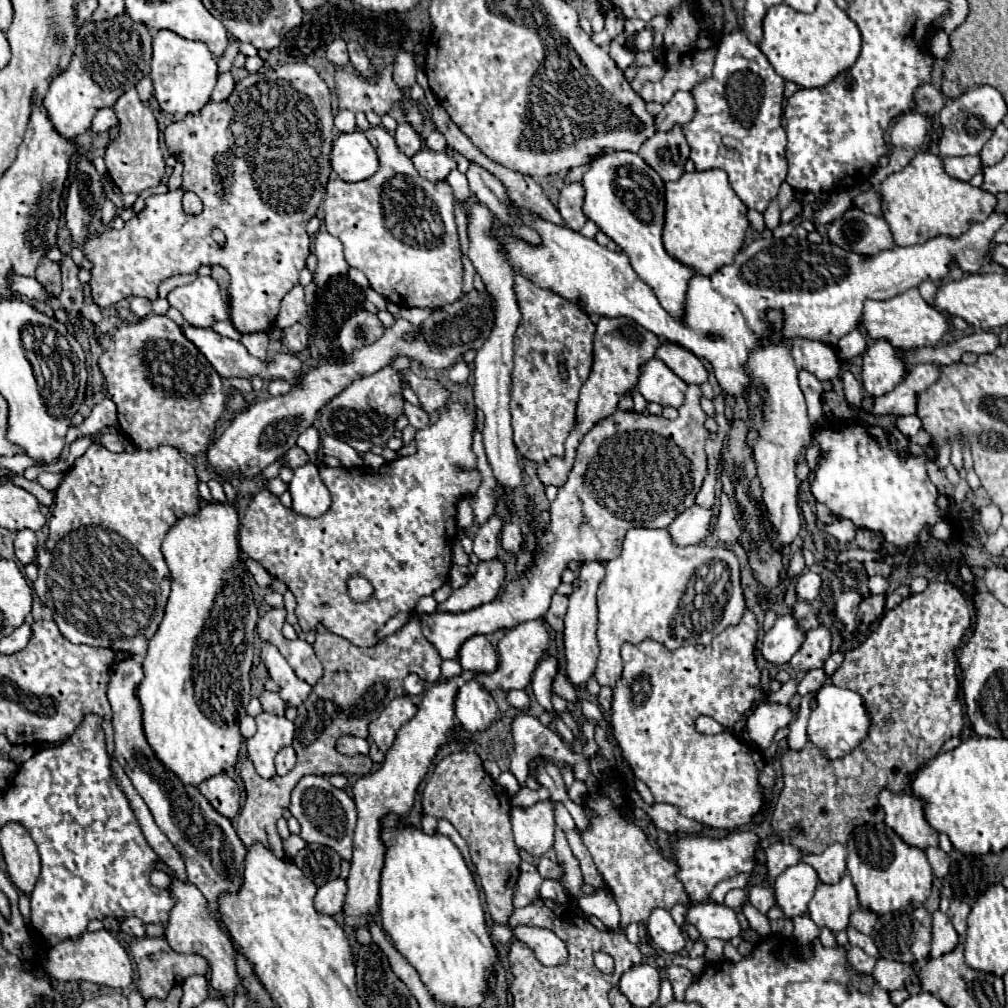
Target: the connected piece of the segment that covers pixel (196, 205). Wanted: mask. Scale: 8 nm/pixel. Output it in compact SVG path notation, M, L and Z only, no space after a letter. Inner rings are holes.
M186 192L182 202L184 202L184 210L186 210L188 214L200 214L200 212L202 212L202 202L200 202L200 198L198 198L196 194Z

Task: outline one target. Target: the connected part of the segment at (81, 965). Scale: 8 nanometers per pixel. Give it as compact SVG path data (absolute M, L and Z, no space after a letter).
M108 930L86 932L82 938L66 938L66 942L58 942L58 946L50 948L44 960L44 970L50 978L60 982L94 982L110 988L126 988L132 984L134 976L128 952Z

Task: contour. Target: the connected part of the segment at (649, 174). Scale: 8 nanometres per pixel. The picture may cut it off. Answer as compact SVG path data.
M614 152L592 158L592 168L582 178L586 188L584 214L598 224L598 228L610 236L630 258L634 272L644 284L652 288L662 308L674 318L684 318L684 302L688 282L694 276L694 268L672 258L662 244L664 230L664 182L646 166L646 162L634 152Z

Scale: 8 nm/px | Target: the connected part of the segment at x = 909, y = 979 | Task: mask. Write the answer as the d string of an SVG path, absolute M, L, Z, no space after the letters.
M878 958L878 964L872 976L888 992L918 984L918 974L914 972L914 964L904 964L904 962L884 960L884 958Z

